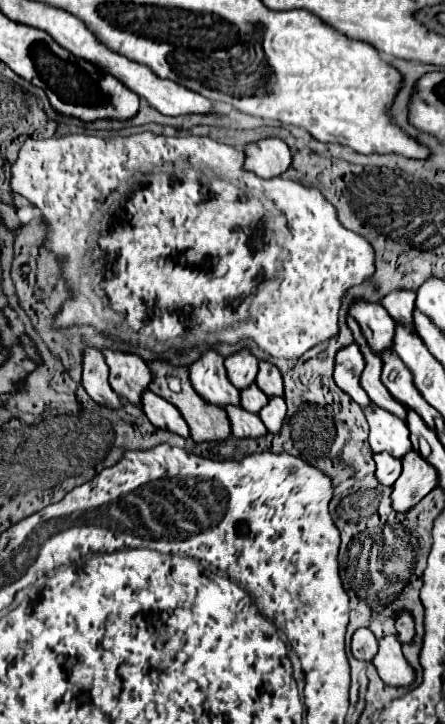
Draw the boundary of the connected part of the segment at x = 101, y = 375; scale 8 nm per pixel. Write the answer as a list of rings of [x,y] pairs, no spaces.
[[[85,346],[83,348],[83,380],[81,380],[83,388],[101,406],[121,408],[121,400],[109,386],[107,374],[109,370],[107,370],[103,354],[93,346]]]

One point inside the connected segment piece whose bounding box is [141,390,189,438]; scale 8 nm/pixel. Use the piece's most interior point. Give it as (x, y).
(160, 413)

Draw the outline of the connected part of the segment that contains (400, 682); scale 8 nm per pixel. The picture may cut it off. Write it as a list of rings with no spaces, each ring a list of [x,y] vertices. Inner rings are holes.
[[[385,636],[379,640],[379,652],[373,658],[373,666],[377,668],[381,680],[389,686],[409,686],[415,678],[413,668],[401,652],[401,642],[397,636]]]

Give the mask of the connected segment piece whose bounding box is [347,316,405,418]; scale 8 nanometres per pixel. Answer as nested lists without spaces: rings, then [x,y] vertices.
[[[347,316],[347,326],[349,326],[351,334],[353,334],[355,344],[361,346],[361,354],[365,358],[365,370],[361,374],[361,386],[363,386],[363,390],[367,392],[367,396],[371,398],[373,404],[389,410],[391,414],[395,414],[399,418],[405,418],[405,408],[389,394],[389,390],[385,390],[385,386],[381,382],[381,366],[383,366],[381,358],[377,354],[373,354],[373,350],[369,350],[367,342],[365,342],[365,336],[361,334],[361,328],[357,326],[355,318]]]

